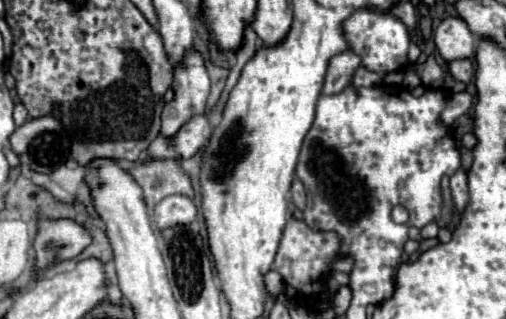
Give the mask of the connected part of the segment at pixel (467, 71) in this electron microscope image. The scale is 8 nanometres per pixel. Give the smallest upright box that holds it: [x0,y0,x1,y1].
[450,58,474,82]

